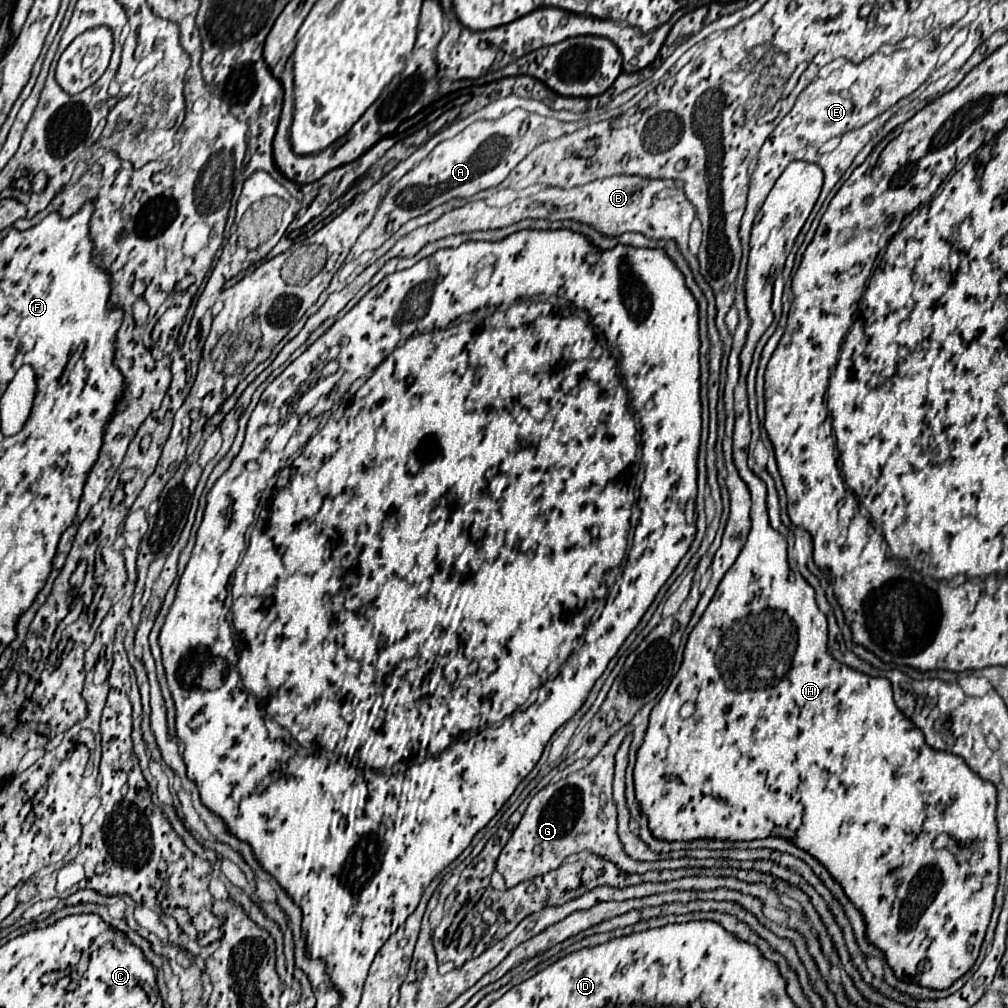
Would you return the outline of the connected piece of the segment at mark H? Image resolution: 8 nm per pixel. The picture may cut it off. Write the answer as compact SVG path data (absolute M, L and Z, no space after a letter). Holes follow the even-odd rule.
M792 161L784 169L784 173L778 177L776 185L772 187L768 199L764 201L762 209L758 211L758 215L754 219L745 283L745 299L746 307L748 307L748 317L750 317L750 329L748 329L748 337L746 337L742 353L740 353L740 385L734 391L734 413L736 413L734 465L738 467L738 473L742 475L742 479L746 481L746 485L750 487L750 493L752 493L752 511L750 511L752 529L750 529L748 541L746 541L744 549L740 551L734 567L730 567L730 571L724 575L724 579L720 581L720 585L716 589L714 599L710 601L708 609L704 611L702 619L698 621L698 627L694 627L694 631L690 633L686 649L684 649L684 661L682 661L680 671L672 679L672 683L666 689L666 693L662 695L660 703L652 709L650 725L648 725L642 747L638 749L636 767L634 767L636 799L642 807L642 813L648 817L648 825L650 825L652 835L658 837L658 839L666 839L666 841L734 839L736 841L736 839L764 839L768 835L778 835L778 837L790 839L800 849L808 851L820 863L824 863L826 869L830 871L830 875L844 887L848 899L862 911L862 915L866 915L870 943L874 943L876 947L880 947L886 953L886 959L888 959L890 967L894 969L894 973L900 979L906 979L910 983L918 983L922 987L946 989L976 963L982 941L984 941L984 935L986 935L986 929L988 929L988 923L990 923L990 915L992 915L992 909L994 909L994 895L996 895L996 887L998 887L998 869L1000 869L1000 843L998 843L998 827L996 827L996 787L990 781L984 781L978 775L974 775L974 771L970 771L970 767L966 767L962 757L928 747L926 741L924 741L922 731L918 731L898 711L898 707L892 699L892 687L890 687L888 679L870 677L866 673L860 673L860 671L856 671L848 665L838 663L836 659L832 659L826 653L826 639L828 639L826 615L816 605L814 589L804 581L804 577L800 573L790 569L788 557L786 557L788 555L786 553L786 549L788 549L786 537L782 537L778 531L774 531L768 523L766 483L760 477L756 477L746 465L748 445L750 445L750 415L748 415L746 387L742 387L742 385L746 383L746 375L748 375L748 369L750 369L754 347L756 347L758 339L762 337L762 333L772 323L770 301L772 301L772 285L774 285L776 273L782 271L784 261L786 261L791 247L793 247L797 236L801 232L802 225L806 223L806 219L808 219L808 215L810 215L810 211L812 211L812 207L814 207L814 203L820 195L822 179L824 179L822 169L816 163ZM692 693L694 693L696 711L692 713L690 719L680 719L680 715L678 715L680 707L684 703L692 701ZM952 797L956 797L956 801L944 813L944 803L950 801ZM940 833L950 835L950 843L946 847L936 849L934 841Z

